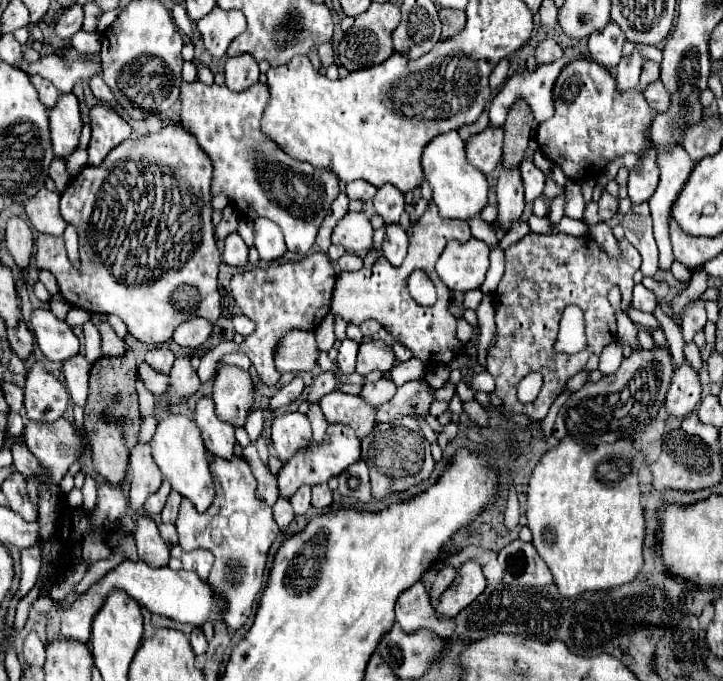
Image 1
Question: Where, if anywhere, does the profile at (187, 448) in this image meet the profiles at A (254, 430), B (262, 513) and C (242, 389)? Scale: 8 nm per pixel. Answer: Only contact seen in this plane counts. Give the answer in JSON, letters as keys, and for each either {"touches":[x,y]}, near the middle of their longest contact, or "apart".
{"A":"apart","B":{"touches":[214,492]},"C":"apart"}

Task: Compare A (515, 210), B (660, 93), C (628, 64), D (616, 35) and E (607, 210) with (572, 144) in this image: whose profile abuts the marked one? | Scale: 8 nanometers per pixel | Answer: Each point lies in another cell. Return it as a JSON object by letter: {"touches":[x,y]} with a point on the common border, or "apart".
{"A":"apart","B":{"touches":[647,102]},"C":{"touches":[617,83]},"D":{"touches":[600,64]},"E":"apart"}

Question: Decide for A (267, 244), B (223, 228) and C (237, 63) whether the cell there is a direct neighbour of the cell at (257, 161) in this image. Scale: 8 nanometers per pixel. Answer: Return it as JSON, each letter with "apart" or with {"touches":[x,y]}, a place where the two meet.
{"A":{"touches":[277,226]},"B":{"touches":[236,209]},"C":{"touches":[242,90]}}

